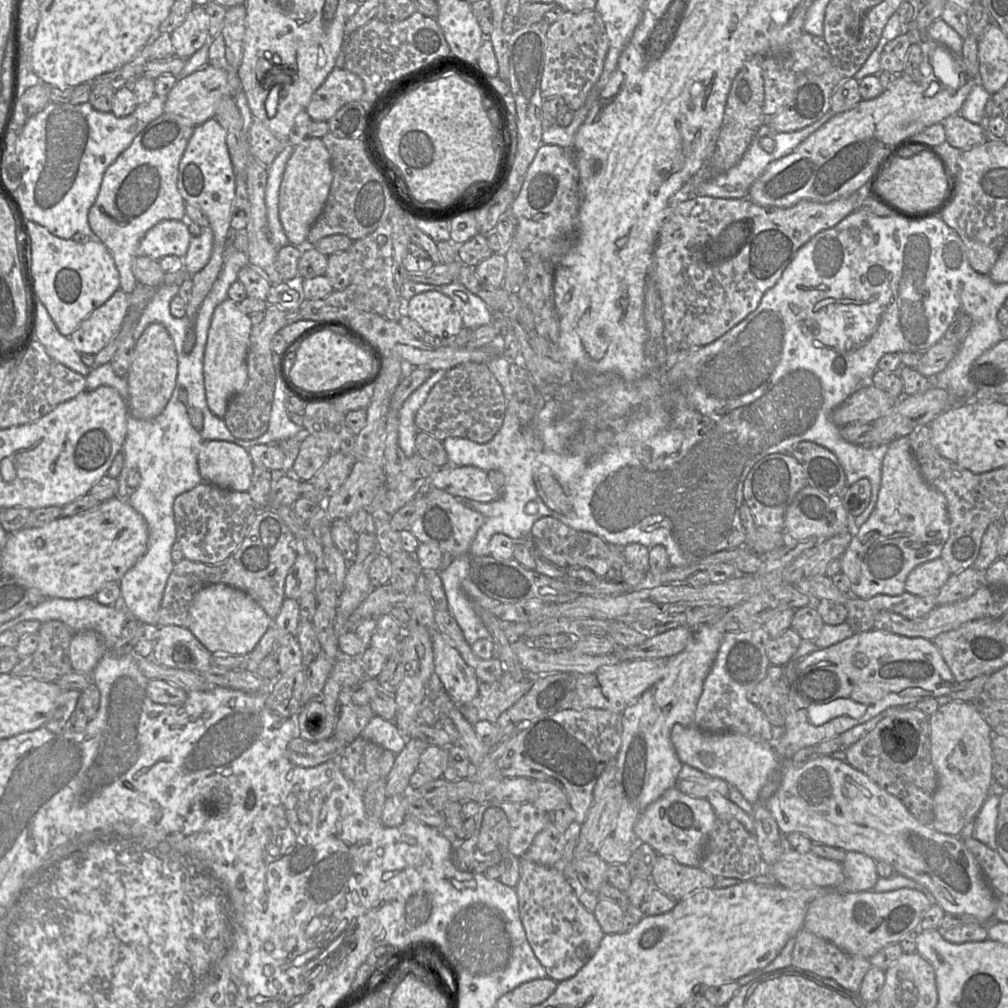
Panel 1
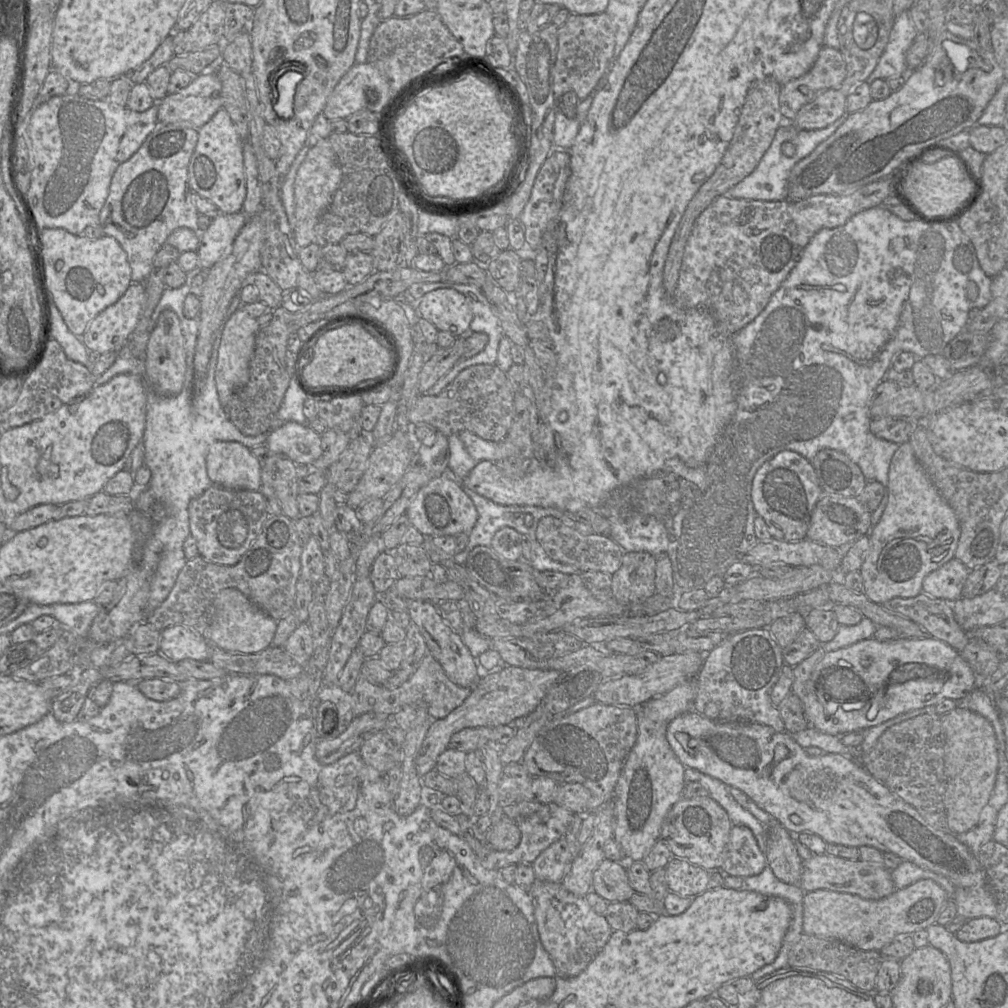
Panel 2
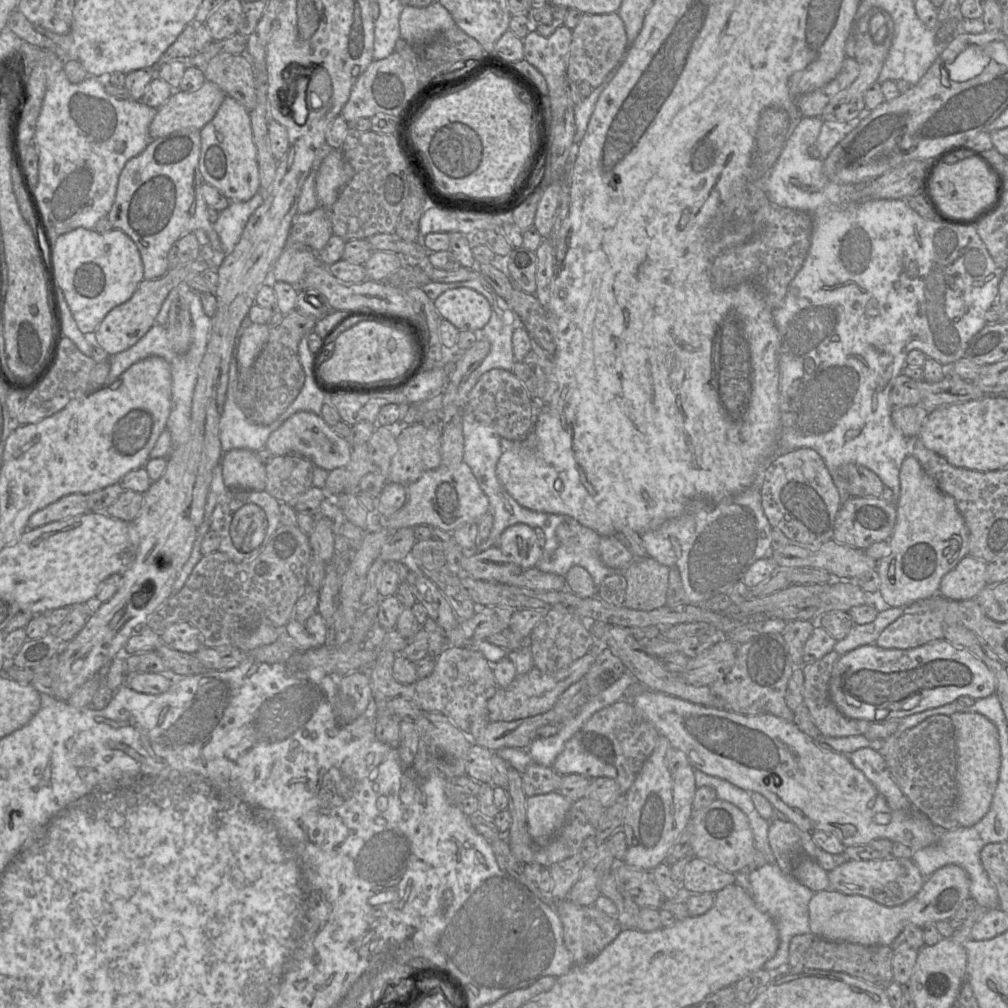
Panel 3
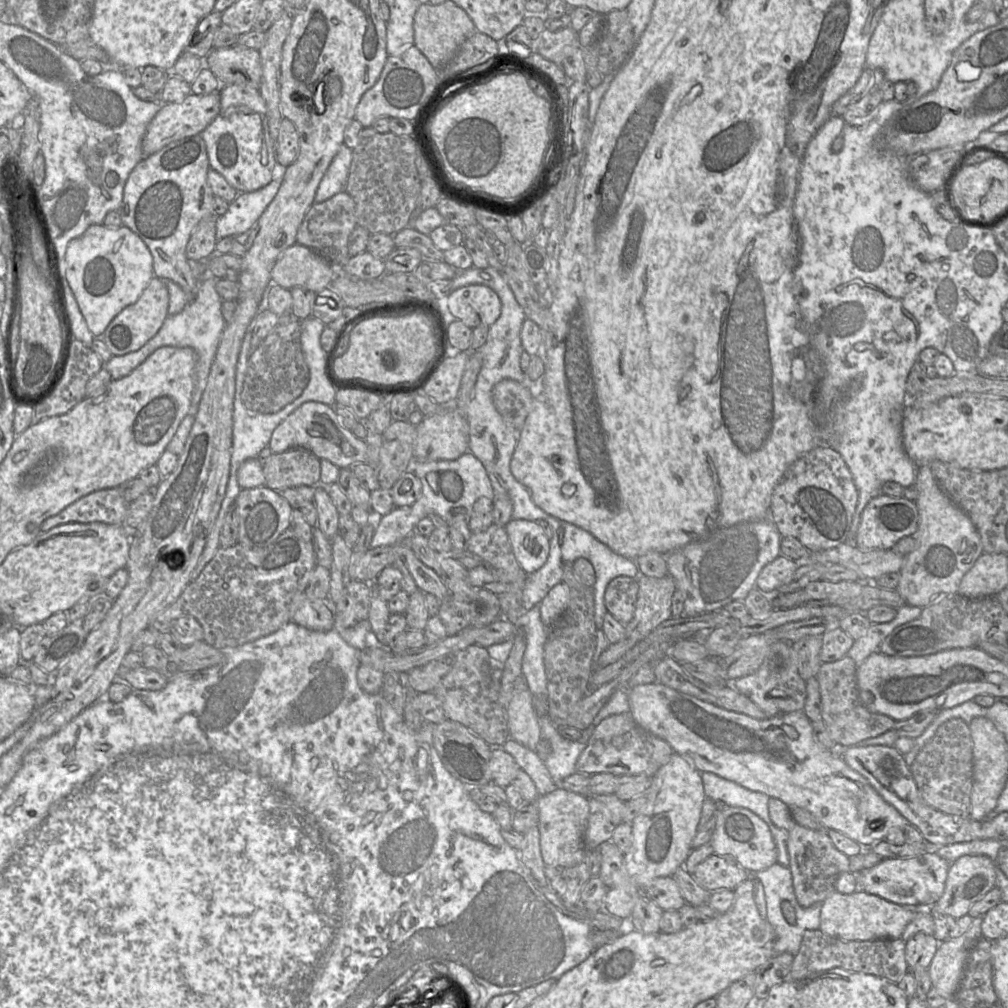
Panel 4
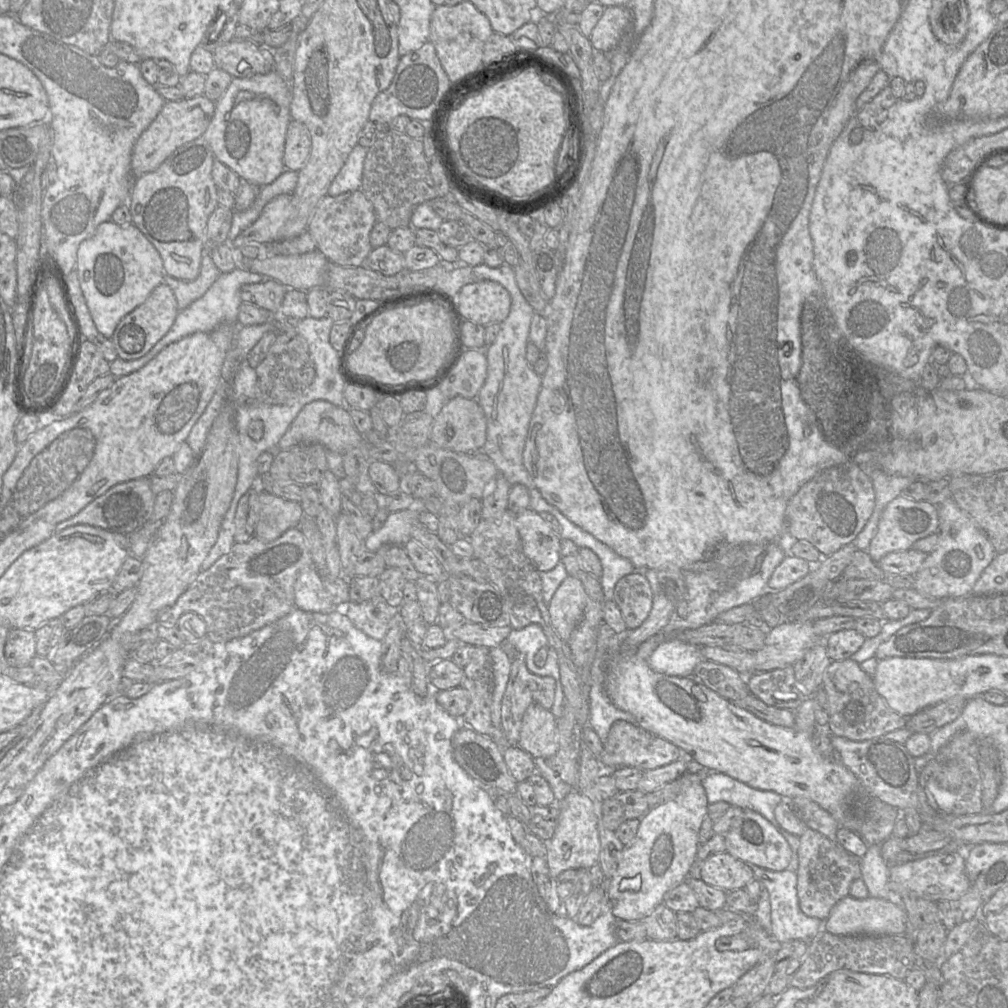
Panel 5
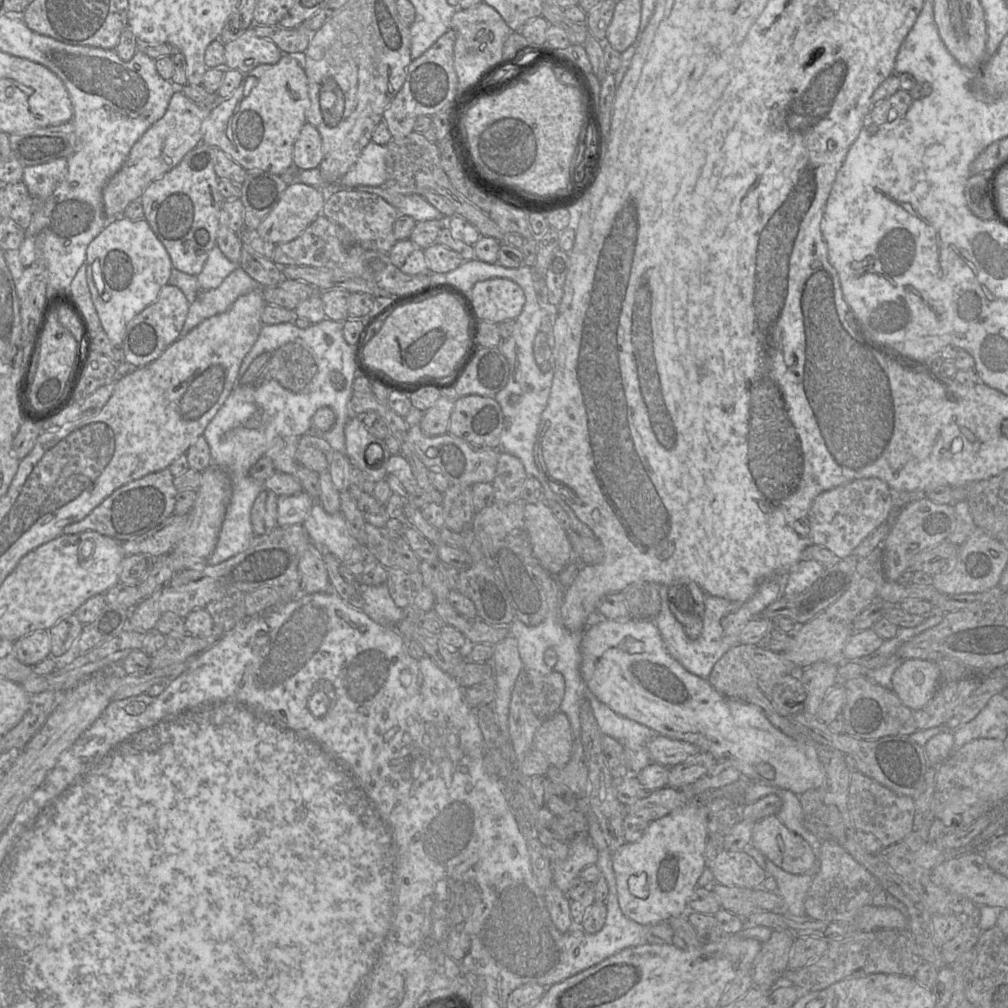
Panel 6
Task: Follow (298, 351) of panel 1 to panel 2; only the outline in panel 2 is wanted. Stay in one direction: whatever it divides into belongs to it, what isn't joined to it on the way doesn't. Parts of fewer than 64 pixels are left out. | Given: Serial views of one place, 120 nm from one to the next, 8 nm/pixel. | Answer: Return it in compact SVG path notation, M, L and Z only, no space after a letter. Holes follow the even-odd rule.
M357 324L334 328L318 336L310 345L310 360L300 369L302 381L309 386L351 385L379 376L390 369L391 355Z

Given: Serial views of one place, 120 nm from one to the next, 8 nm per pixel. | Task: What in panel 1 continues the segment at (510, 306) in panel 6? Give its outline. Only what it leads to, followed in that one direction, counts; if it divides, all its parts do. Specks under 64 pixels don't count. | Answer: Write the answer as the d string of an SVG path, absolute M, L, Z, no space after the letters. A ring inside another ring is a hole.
M426 291L405 301L404 313L428 334L441 339L456 335L463 326L460 312L451 298L438 291Z

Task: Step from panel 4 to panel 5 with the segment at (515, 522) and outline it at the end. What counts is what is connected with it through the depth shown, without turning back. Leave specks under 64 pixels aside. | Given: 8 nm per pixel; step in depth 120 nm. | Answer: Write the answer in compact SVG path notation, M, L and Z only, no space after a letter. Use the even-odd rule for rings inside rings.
M527 508L516 514L516 526L524 553L540 572L547 572L561 561L561 539L537 512Z

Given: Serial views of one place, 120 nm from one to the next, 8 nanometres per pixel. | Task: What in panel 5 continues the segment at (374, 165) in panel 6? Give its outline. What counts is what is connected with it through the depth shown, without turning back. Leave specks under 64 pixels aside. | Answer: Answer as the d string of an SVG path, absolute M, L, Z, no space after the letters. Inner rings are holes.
M358 144L353 148L343 167L333 179L327 195L337 196L361 188L363 165L367 150L368 148Z

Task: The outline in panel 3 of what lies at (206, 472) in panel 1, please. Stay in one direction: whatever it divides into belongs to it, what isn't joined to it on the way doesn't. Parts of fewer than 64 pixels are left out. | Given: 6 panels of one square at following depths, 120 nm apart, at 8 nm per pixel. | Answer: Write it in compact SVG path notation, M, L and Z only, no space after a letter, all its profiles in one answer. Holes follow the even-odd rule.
M231 449L223 454L220 467L227 489L265 490L265 465L254 451Z

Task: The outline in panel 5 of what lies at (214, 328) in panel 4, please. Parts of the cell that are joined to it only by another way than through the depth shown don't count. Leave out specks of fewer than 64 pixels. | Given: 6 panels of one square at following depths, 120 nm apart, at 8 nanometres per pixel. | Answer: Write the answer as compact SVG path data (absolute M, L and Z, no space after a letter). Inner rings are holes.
M235 268L229 272L221 273L210 288L197 300L186 308L180 310L169 331L142 357L132 360L116 358L110 363L110 373L116 378L137 371L151 361L164 347L195 332L207 332L222 323L238 322L238 311L244 303L240 297L241 287L263 281L264 276L245 268Z

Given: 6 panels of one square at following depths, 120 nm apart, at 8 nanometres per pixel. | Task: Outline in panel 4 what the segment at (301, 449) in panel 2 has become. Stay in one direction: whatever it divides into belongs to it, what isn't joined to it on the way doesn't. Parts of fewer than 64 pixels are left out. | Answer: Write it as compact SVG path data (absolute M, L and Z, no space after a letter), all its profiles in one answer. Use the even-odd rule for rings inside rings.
M314 401L302 404L278 426L272 433L268 447L274 454L304 448L320 460L326 459L340 469L367 463L369 450L364 440L356 437L340 422L334 406Z

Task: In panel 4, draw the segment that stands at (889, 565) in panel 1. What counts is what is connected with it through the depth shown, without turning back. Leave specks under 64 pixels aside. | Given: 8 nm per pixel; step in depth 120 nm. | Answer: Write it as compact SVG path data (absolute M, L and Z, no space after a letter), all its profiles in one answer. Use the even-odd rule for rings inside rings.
M928 465L917 466L917 475L914 484L917 488L915 503L919 512L919 525L912 537L917 541L917 548L903 557L903 563L899 571L900 578L895 590L906 605L923 608L942 596L958 594L958 587L963 576L983 554L983 548L980 535L971 519L939 487Z

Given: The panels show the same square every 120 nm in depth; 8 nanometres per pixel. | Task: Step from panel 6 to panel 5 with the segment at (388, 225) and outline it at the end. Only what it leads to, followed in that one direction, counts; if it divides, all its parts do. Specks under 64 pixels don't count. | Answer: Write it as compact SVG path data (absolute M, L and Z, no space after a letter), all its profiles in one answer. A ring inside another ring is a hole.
M362 190L348 191L337 196L324 196L315 206L307 231L330 264L360 266L373 247L369 236L377 222L372 203Z

